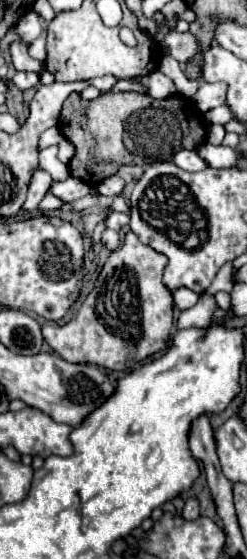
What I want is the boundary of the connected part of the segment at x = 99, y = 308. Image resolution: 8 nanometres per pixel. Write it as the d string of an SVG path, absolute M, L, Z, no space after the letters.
M127 231L121 245L111 251L107 257L93 291L83 301L79 313L65 325L43 325L43 337L51 345L55 353L59 353L69 363L93 363L113 371L123 371L131 363L141 361L169 345L171 327L173 327L173 293L163 283L163 271L167 265L167 257L149 249L149 245L141 243L133 231Z

